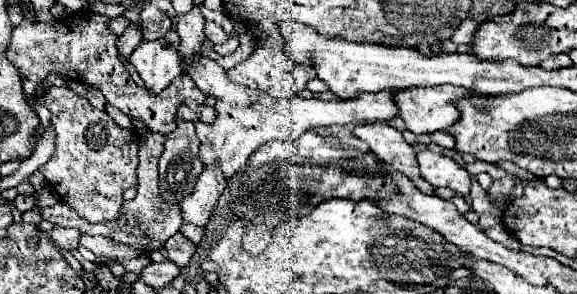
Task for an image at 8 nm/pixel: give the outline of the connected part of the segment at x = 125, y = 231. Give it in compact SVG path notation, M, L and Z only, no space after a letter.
M149 132L143 140L141 140L141 148L139 148L139 166L137 172L141 172L141 180L137 184L137 194L133 200L125 200L123 202L123 216L119 220L113 222L103 222L103 224L91 224L83 218L79 218L79 214L63 204L57 202L55 206L43 208L43 220L49 220L57 226L73 226L79 228L83 234L103 234L113 238L115 242L123 242L123 244L131 244L139 250L157 250L165 244L167 238L171 238L173 234L179 232L181 224L183 224L183 216L179 212L179 204L167 204L161 194L159 194L159 178L157 178L157 162L163 154L163 144L165 144L165 136L163 134L153 134Z

